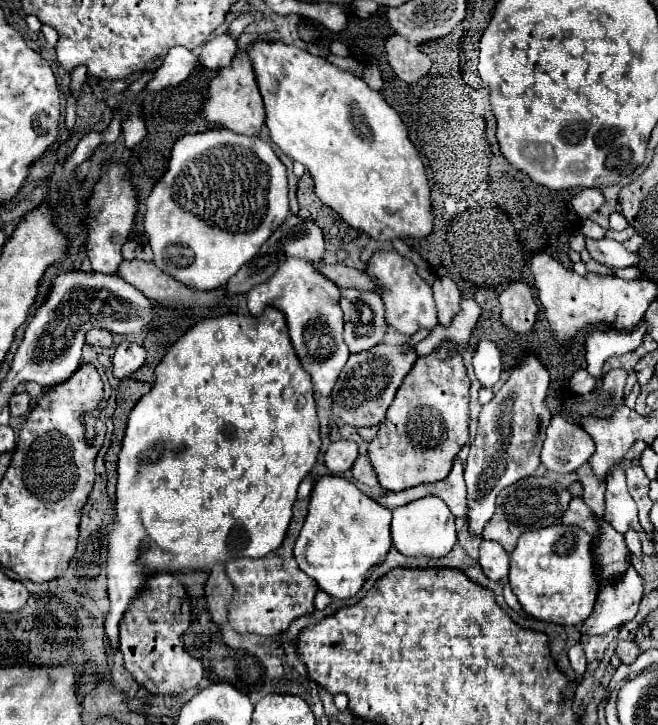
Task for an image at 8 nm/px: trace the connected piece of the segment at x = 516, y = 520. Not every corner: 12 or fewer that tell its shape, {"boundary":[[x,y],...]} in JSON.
{"boundary":[[550,477],[504,489],[482,537],[514,551],[558,523],[572,493]]}

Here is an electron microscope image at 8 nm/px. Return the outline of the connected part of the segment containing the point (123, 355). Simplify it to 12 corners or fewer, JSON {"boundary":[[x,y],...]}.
{"boundary":[[120,343],[112,357],[112,375],[126,379],[146,361],[144,347]]}

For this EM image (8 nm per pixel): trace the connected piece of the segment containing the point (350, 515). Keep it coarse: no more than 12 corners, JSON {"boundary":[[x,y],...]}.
{"boundary":[[320,477],[294,559],[354,597],[392,547],[390,509]]}

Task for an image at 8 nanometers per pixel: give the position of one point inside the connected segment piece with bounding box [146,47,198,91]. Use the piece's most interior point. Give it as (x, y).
(180, 61)

